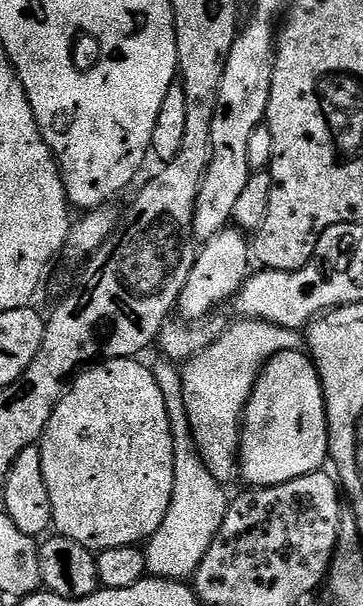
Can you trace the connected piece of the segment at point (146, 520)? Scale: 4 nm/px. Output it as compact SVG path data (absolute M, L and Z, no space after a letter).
M123 357L101 361L83 370L71 382L54 415L50 415L50 423L38 442L55 532L93 551L147 542L162 527L170 495L174 495L174 435L170 431L170 415L155 372L142 362Z

